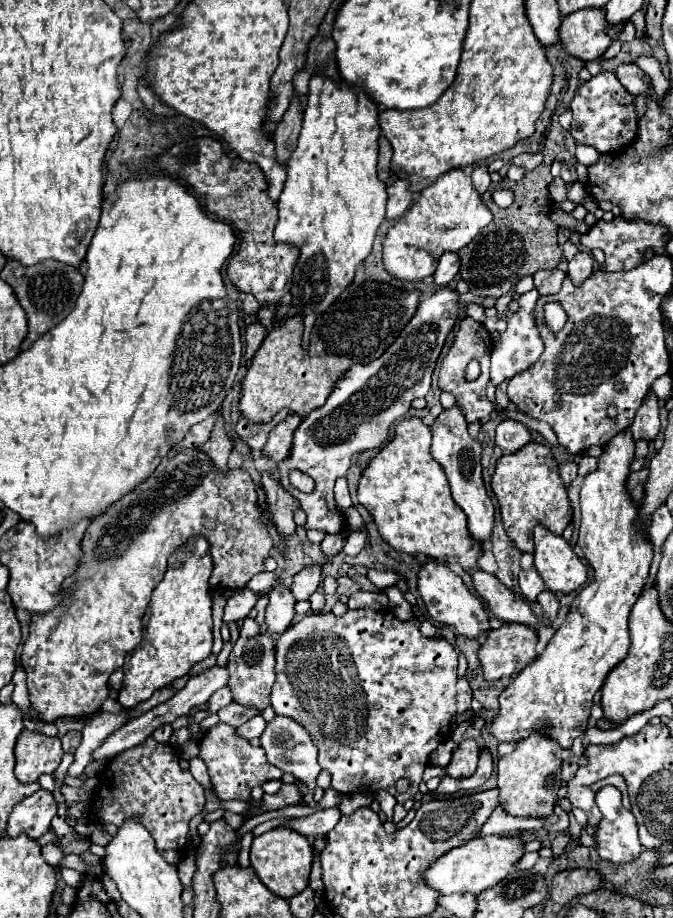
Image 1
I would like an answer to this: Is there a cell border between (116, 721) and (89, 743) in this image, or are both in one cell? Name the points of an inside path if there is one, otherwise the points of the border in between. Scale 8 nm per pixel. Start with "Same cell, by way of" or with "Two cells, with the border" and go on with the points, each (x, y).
Same cell, by way of (102, 729)

